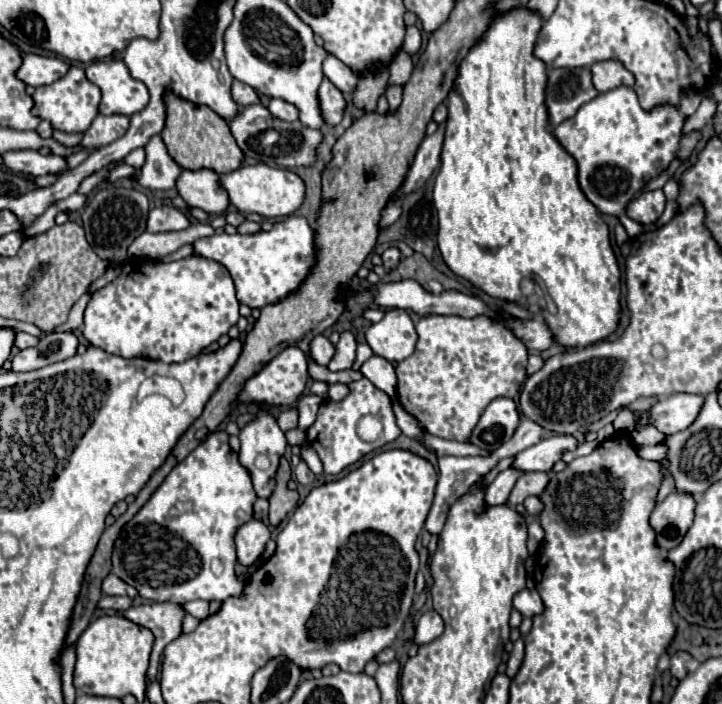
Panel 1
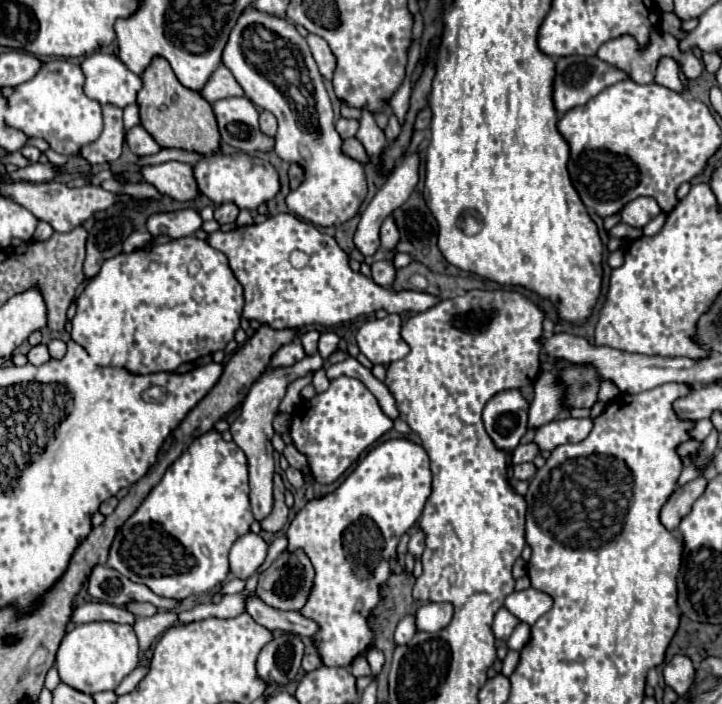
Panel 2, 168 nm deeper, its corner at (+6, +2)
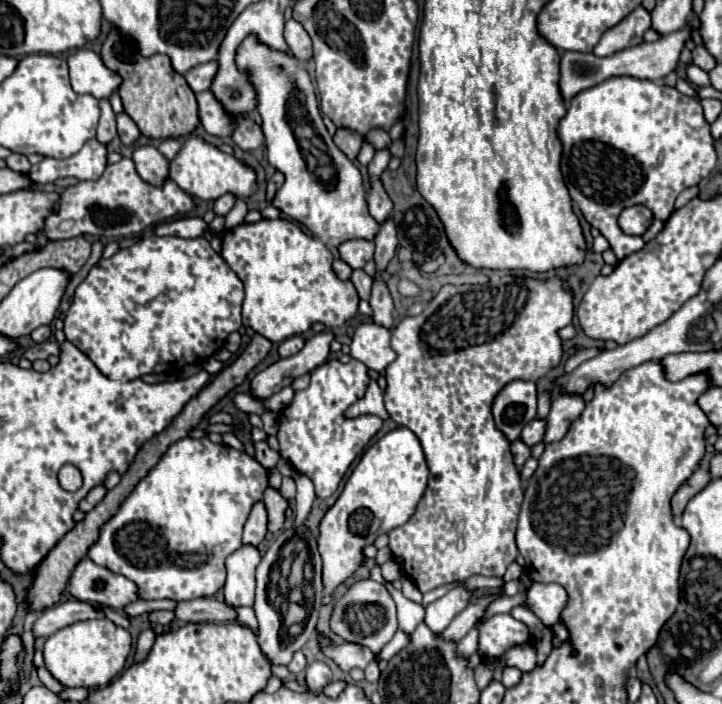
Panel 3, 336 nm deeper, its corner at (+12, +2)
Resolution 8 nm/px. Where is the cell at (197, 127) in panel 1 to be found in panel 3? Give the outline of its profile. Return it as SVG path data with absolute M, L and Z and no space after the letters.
M112 28L112 32L108 34L108 38L102 44L102 52L100 52L104 64L118 72L122 76L122 86L118 88L118 94L124 102L124 112L136 122L136 126L140 128L140 132L146 138L180 138L180 136L188 136L192 134L198 126L200 126L200 116L198 116L198 106L196 106L196 96L190 90L188 82L184 82L184 76L176 74L170 66L170 60L164 54L154 54L154 56L140 56L138 48L134 44L132 38L122 36L118 30Z

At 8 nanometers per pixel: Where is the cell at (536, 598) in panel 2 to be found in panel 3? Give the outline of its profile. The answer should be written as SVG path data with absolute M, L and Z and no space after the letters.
M534 582L526 590L526 608L532 610L544 622L544 626L552 626L558 622L566 602L568 602L566 590L558 584Z

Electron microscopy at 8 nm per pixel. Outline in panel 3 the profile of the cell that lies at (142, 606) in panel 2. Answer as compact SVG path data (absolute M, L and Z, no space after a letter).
M154 610L154 612L148 614L148 620L166 626L166 624L170 624L174 620L174 614L170 610Z

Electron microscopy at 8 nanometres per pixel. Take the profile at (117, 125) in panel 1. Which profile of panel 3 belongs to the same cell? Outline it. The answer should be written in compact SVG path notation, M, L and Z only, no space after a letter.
M100 100L100 108L102 108L102 116L100 116L100 122L98 122L96 140L100 144L110 144L112 138L116 136L116 114L114 114L108 100Z

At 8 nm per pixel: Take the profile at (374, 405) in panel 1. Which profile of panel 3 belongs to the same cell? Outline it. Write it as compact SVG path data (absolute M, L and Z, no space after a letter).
M328 360L312 370L310 386L296 392L294 400L280 412L280 456L314 482L318 498L328 498L334 494L348 466L364 450L370 438L382 428L382 418L372 414L356 418L344 416L352 404L364 398L368 380L368 368L362 362L350 360L348 364L342 364L340 360Z

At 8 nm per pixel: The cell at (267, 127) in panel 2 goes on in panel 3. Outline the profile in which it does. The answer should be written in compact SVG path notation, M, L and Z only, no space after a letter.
M242 118L232 140L242 150L256 150L264 144L264 132L252 118Z

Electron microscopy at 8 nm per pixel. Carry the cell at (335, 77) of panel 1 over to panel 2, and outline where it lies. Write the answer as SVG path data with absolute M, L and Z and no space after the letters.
M308 34L306 36L306 42L312 50L312 56L318 64L318 70L324 78L332 78L334 74L334 54L330 54L330 48L326 46L326 40L318 38L316 34Z

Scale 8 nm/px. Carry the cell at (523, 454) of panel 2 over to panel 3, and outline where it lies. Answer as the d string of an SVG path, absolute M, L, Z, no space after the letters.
M532 420L532 422L528 422L528 426L524 426L520 440L526 446L534 446L534 444L542 442L542 436L544 436L544 420Z

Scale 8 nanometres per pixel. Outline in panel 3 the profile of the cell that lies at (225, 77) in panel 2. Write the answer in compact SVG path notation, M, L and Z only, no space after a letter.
M212 60L212 62L206 62L206 64L200 64L192 70L188 70L184 74L188 86L198 94L198 92L204 92L204 90L210 90L212 86L212 78L216 76L216 70L218 70L218 62Z

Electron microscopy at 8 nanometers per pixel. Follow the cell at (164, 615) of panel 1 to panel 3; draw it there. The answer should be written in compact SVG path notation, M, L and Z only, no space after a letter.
M68 600L62 604L56 604L40 614L40 618L34 622L34 634L36 636L52 636L64 626L70 626L80 620L90 618L104 618L102 608L92 606L82 600Z

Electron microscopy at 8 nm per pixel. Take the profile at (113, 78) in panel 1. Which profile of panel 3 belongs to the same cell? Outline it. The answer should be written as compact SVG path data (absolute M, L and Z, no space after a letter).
M76 50L68 58L72 88L78 94L92 94L94 98L110 98L120 88L120 74L108 70L102 58L92 50Z

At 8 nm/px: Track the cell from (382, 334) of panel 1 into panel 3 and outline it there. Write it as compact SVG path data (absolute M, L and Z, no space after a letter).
M376 322L360 324L352 336L350 356L368 368L382 372L396 358L396 352L390 346L390 334L392 332L388 328Z

